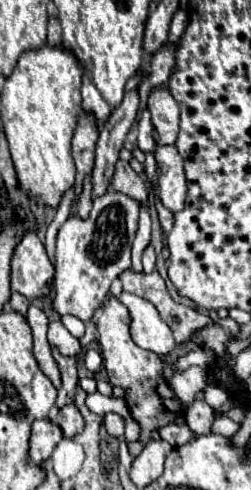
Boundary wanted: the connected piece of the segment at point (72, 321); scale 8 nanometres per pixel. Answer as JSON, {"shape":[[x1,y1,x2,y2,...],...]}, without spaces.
{"shape":[[64,316,62,318,62,324,68,328,68,332,72,336,76,336,76,338,82,338,84,336,84,322,82,320,78,320,74,316]]}

